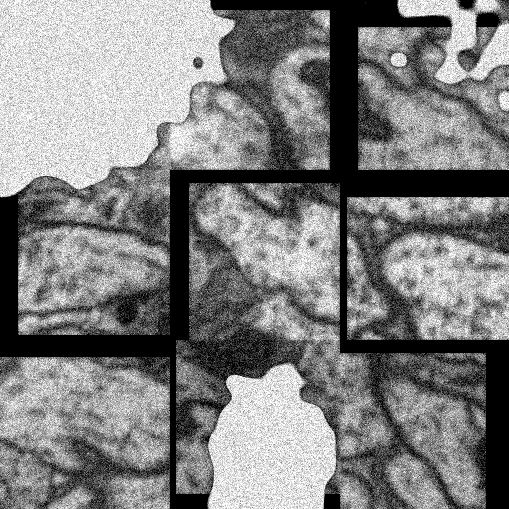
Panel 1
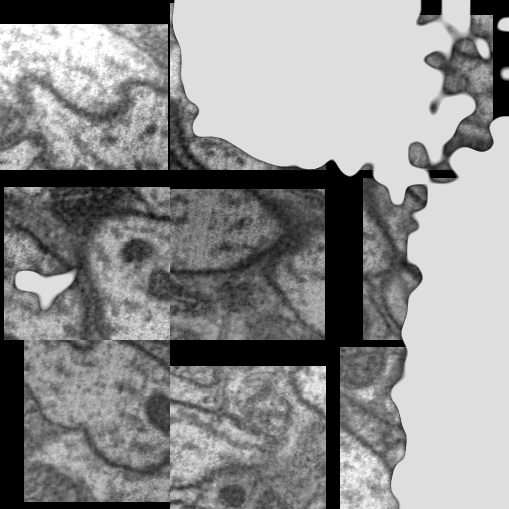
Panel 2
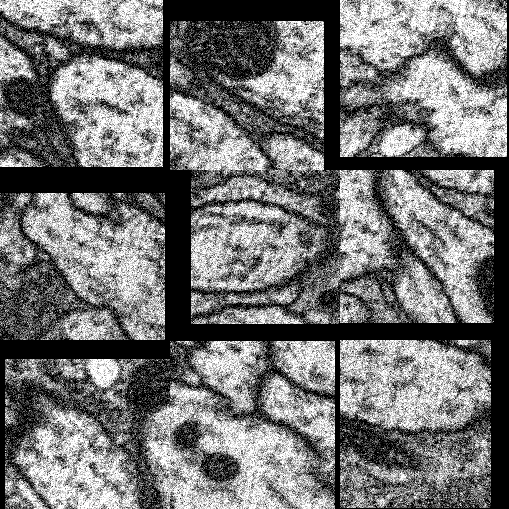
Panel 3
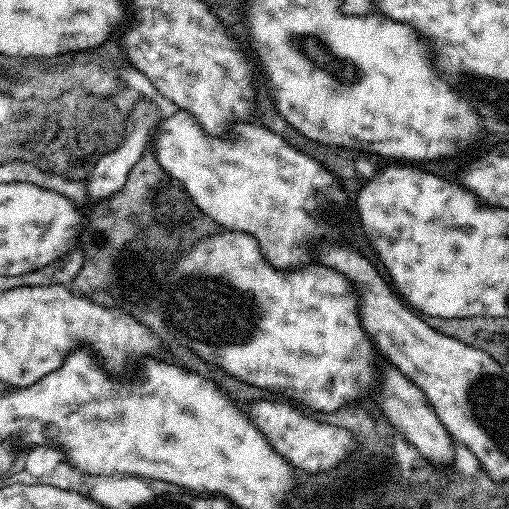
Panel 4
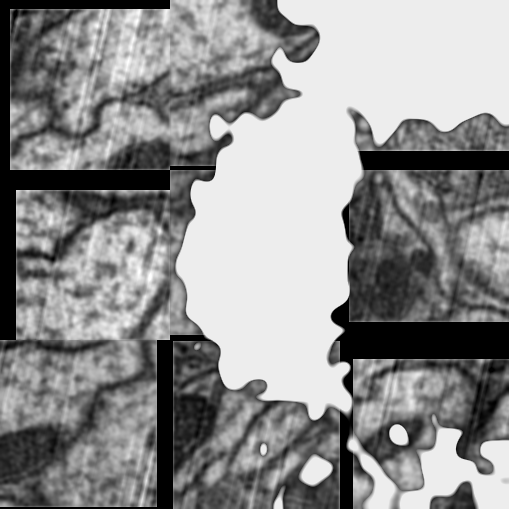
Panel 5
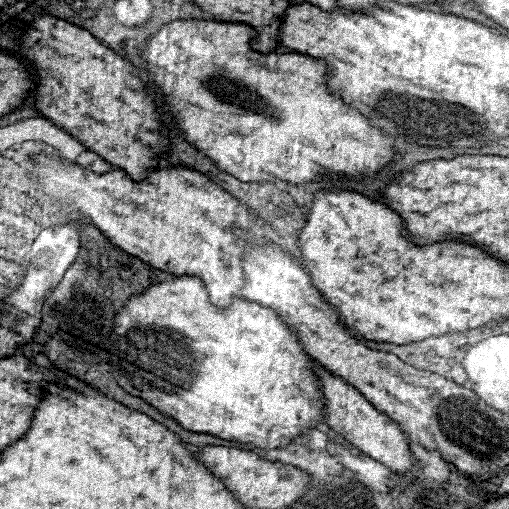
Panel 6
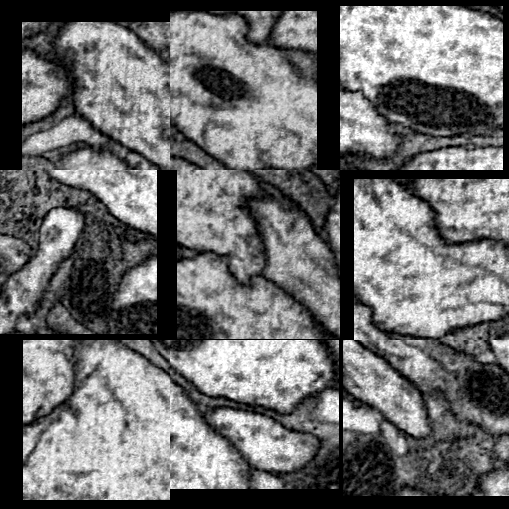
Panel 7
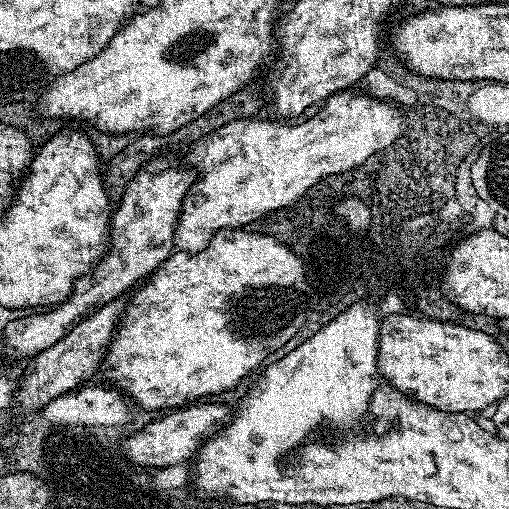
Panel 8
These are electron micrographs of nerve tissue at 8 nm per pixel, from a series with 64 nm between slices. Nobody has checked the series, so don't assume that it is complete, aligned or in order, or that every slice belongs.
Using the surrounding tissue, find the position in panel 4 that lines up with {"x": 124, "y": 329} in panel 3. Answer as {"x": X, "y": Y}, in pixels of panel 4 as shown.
{"x": 270, "y": 258}

